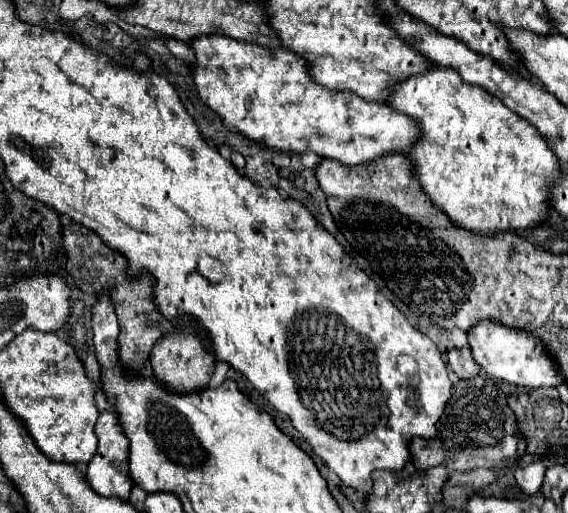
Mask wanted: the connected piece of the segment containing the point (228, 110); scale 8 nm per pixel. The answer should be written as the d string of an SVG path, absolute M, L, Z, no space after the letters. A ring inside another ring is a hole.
M213 34L213 36L197 36L193 42L189 42L191 50L193 50L193 64L191 64L191 78L195 82L195 88L197 88L197 94L199 98L215 112L219 114L219 118L223 120L225 128L229 130L235 130L239 134L243 134L245 138L253 140L253 142L259 142L259 144L265 144L267 148L275 150L275 152L293 152L293 154L303 154L303 152L315 152L323 158L333 158L341 164L365 164L369 160L377 160L377 156L381 154L389 154L389 152L401 152L405 154L411 144L417 140L417 134L419 134L419 128L417 128L417 122L413 122L413 118L405 116L405 114L397 114L393 110L389 110L387 104L383 102L369 102L357 94L351 94L351 92L335 92L335 90L329 90L329 88L323 88L321 84L317 84L309 72L307 72L307 64L305 60L299 60L297 54L285 50L285 48L265 48L265 46L259 46L259 44L249 44L249 42L239 42L239 40L233 40L229 36L221 36L221 34Z

